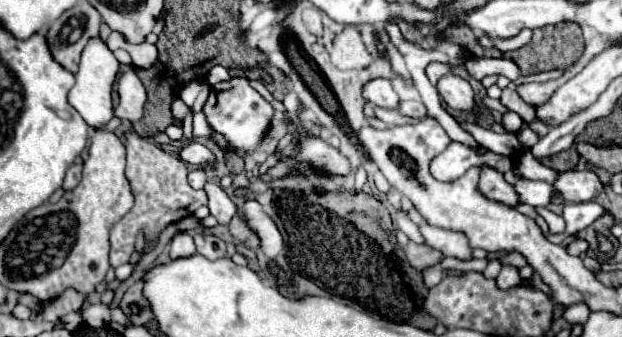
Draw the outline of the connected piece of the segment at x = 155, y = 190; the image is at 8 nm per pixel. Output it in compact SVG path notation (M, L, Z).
M125 133L125 147L127 147L127 169L125 177L131 185L135 195L133 209L113 225L111 229L111 265L119 267L129 261L131 253L135 251L135 235L143 229L149 233L149 243L157 241L161 231L183 217L193 215L193 211L201 205L207 205L207 193L203 189L189 187L187 181L187 163L183 163L177 155L163 151L159 145L139 137L137 133Z

